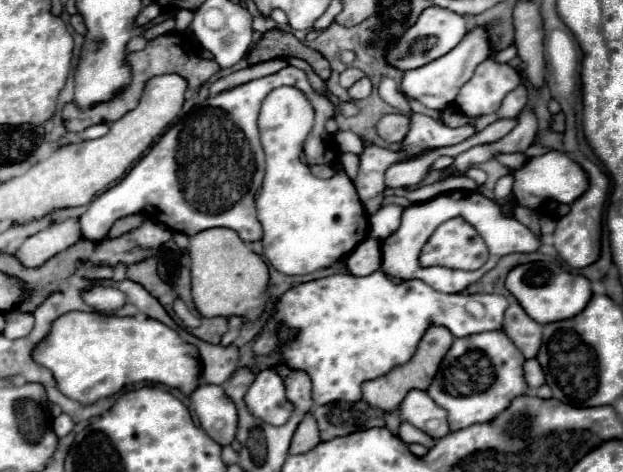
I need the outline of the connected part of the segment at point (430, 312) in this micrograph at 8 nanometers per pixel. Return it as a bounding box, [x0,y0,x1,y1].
[253,270,507,406]

